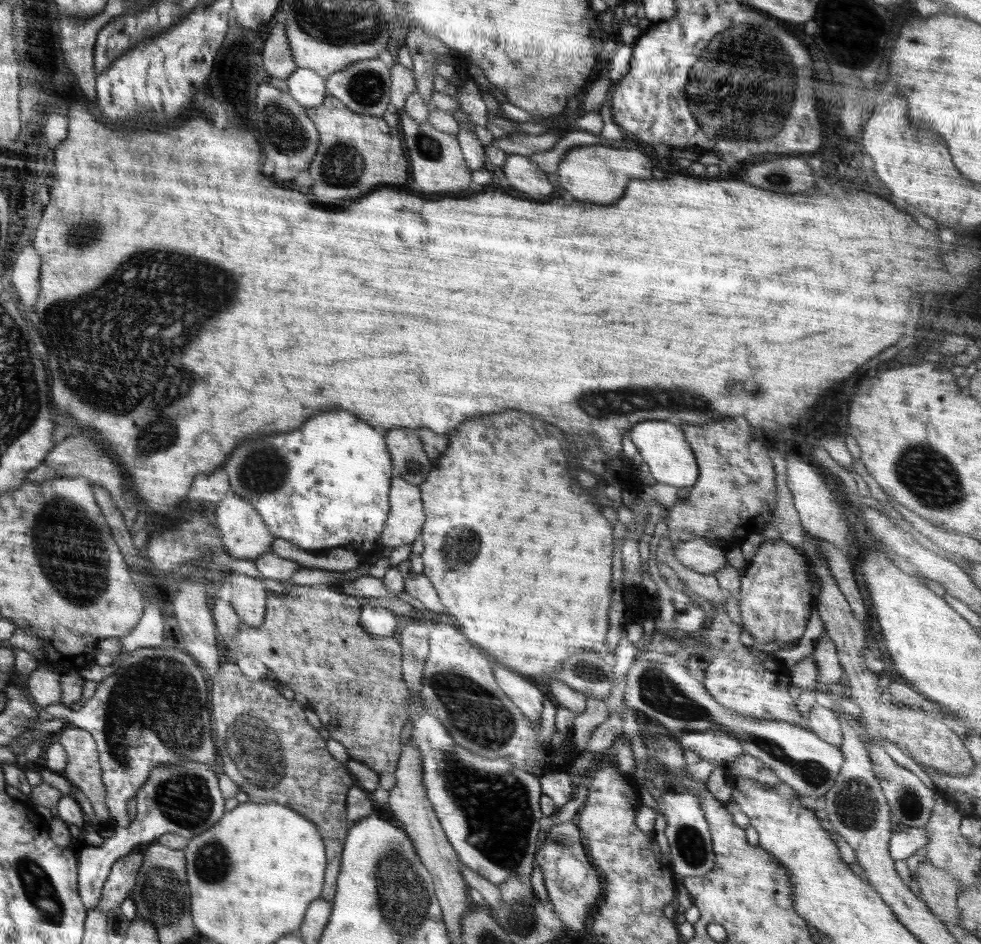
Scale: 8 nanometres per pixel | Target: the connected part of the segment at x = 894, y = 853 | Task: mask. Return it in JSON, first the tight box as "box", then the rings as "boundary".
{"box":[889,827,929,860],"boundary":[[[924,827],[899,828],[892,833],[889,853],[893,860],[904,860],[929,843],[929,836]]]}

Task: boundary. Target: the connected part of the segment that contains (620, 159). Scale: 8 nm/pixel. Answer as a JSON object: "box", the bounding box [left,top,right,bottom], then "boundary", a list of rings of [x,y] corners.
{"box":[557,144,652,204],"boundary":[[[601,144],[584,145],[568,151],[559,163],[557,172],[562,188],[568,190],[576,200],[594,204],[612,204],[624,194],[632,178],[644,180],[652,178],[652,162],[638,150],[622,150]]]}

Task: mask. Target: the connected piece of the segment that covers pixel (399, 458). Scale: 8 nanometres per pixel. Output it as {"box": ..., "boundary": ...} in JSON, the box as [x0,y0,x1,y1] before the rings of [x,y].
{"box":[385,428,434,487],"boundary":[[[396,428],[388,430],[385,441],[391,463],[400,471],[400,478],[419,487],[428,478],[434,463],[428,458],[417,434]]]}

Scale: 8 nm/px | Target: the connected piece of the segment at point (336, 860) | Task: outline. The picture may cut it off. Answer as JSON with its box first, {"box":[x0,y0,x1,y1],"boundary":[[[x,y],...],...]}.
{"box":[209,663,354,903],"boundary":[[[224,663],[220,665],[218,670],[209,677],[210,700],[212,700],[211,716],[212,720],[214,720],[214,732],[216,732],[216,740],[214,740],[214,744],[216,744],[216,750],[218,750],[218,756],[220,756],[220,760],[222,760],[224,774],[226,774],[226,776],[230,776],[230,778],[232,778],[232,780],[234,780],[234,782],[237,784],[238,788],[250,796],[250,800],[252,800],[252,802],[256,802],[256,804],[278,802],[278,804],[282,804],[282,806],[287,806],[288,808],[295,810],[296,812],[300,813],[301,816],[316,824],[318,834],[320,834],[322,837],[322,842],[324,843],[325,854],[328,862],[325,866],[325,879],[320,898],[332,903],[336,894],[337,880],[341,871],[343,848],[347,839],[349,828],[352,825],[347,821],[346,805],[347,792],[354,786],[354,780],[352,780],[352,776],[349,769],[347,768],[347,765],[342,762],[338,762],[338,760],[334,759],[334,757],[328,753],[328,749],[326,749],[327,740],[321,737],[320,733],[318,733],[318,730],[308,723],[308,720],[305,716],[304,707],[301,706],[300,703],[294,702],[294,700],[286,700],[286,698],[284,698],[286,695],[280,694],[280,692],[278,692],[278,688],[276,689],[275,687],[268,685],[265,680],[250,680],[240,670],[240,667],[236,663]]]}

